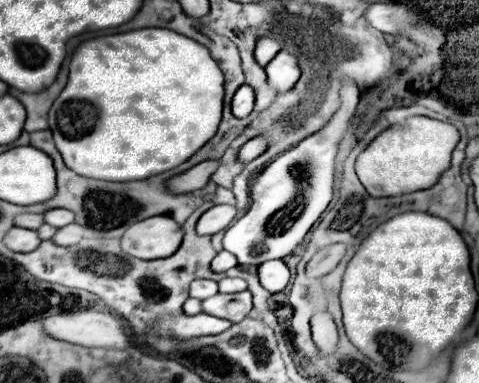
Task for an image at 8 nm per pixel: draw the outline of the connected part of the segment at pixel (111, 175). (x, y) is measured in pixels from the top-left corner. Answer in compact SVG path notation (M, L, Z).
M136 29L128 33L118 33L118 35L104 35L104 37L94 37L84 43L74 51L72 55L72 79L68 75L68 83L64 91L58 95L54 101L48 123L54 133L56 147L64 159L64 163L78 175L90 177L90 179L104 179L104 181L136 181L136 179L148 179L152 175L170 171L190 159L214 133L216 127L220 125L220 115L222 115L222 101L224 101L224 75L220 75L220 67L216 61L210 59L208 49L200 47L200 43L192 43L192 39L184 39L178 33L170 29Z

